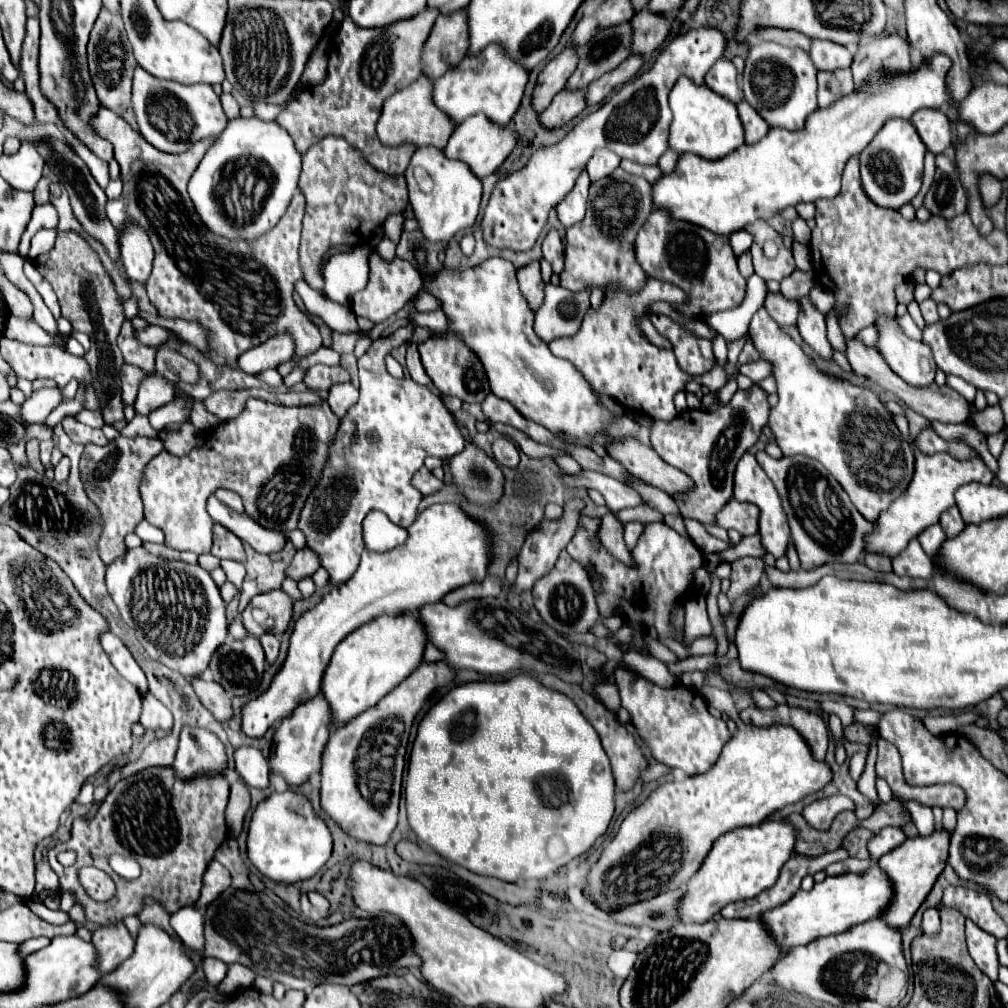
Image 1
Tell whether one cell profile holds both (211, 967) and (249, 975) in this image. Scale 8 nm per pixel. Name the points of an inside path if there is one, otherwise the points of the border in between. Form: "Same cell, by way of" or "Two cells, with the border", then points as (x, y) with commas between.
Two cells, with the border (217, 987), (223, 981), (223, 978), (225, 978), (225, 976), (227, 975), (228, 965)

